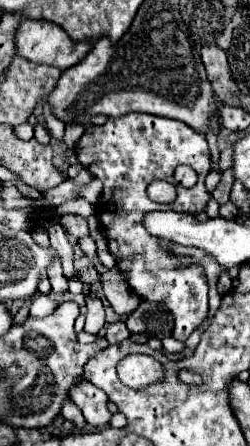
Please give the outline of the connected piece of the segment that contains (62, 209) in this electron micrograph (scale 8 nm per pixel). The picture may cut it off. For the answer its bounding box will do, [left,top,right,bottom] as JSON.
[56,198,95,218]

